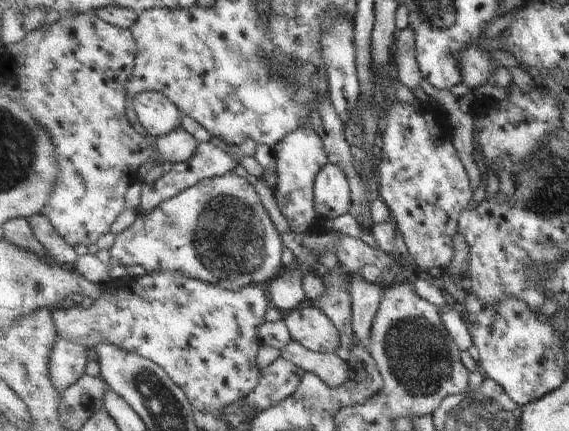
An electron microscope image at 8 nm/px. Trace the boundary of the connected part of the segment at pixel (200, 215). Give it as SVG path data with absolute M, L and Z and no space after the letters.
M234 171L228 175L204 180L204 182L198 183L196 186L190 187L184 192L181 192L173 199L162 203L152 212L138 210L133 224L121 233L116 234L114 246L110 249L111 258L109 266L136 266L136 264L140 264L149 273L166 270L174 272L182 271L190 278L195 278L202 282L218 285L219 287L238 292L241 288L248 287L249 285L266 284L266 282L276 279L277 276L285 270L285 267L282 265L282 252L284 252L284 242L282 242L282 238L280 237L280 234L278 234L278 230L276 230L276 226L274 226L274 222L272 222L272 218L270 218L268 210L264 208L262 198L258 196L258 192L254 190L254 185L249 180L244 179L243 176L240 176L236 171Z

